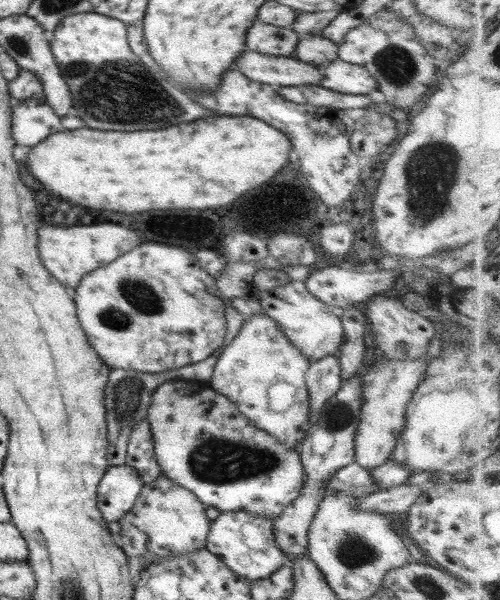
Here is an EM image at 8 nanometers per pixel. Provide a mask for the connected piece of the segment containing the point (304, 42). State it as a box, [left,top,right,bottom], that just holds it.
[292,34,338,66]

